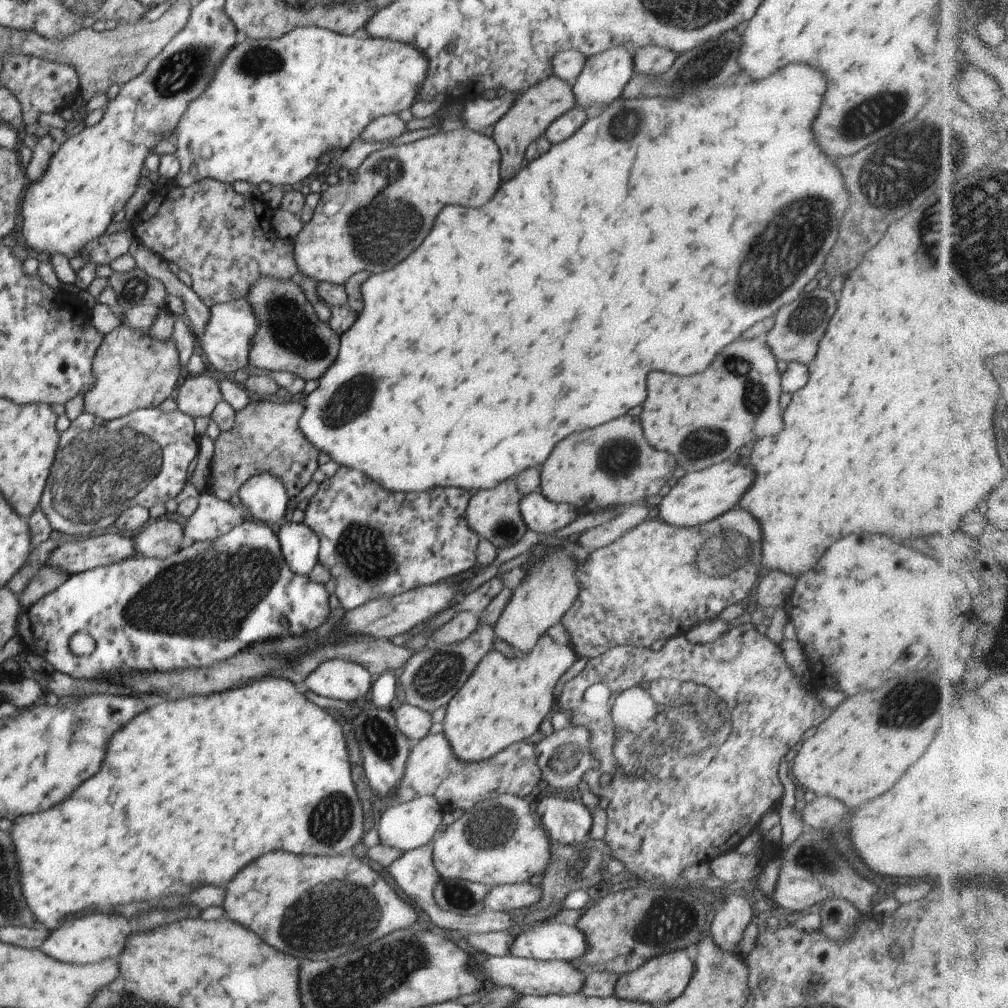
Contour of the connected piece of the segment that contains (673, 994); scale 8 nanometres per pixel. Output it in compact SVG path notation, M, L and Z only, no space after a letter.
M685 950L664 952L657 958L647 960L640 968L618 976L613 994L621 999L644 1001L651 1005L656 1002L670 1002L686 990L694 973L694 963Z

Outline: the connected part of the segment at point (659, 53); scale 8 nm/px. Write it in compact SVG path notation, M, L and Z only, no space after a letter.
M648 45L634 52L634 72L638 75L659 75L666 72L678 55L669 48Z

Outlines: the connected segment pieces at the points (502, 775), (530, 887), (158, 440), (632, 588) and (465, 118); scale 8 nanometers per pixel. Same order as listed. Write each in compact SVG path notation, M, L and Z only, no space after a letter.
M444 732L428 734L413 744L399 790L394 795L388 796L388 798L392 796L394 802L389 801L387 805L432 795L442 805L452 804L455 809L467 811L477 802L506 792L524 798L542 782L541 776L535 746L532 743L515 742L494 756L475 763L457 757Z
M522 883L493 887L486 895L486 909L507 911L522 909L534 905L541 898L541 886L538 884Z
M158 407L138 409L109 421L83 412L71 421L67 430L59 433L54 464L41 496L40 508L54 530L66 534L88 534L112 526L130 507L140 505L149 509L154 504L165 504L176 498L186 486L188 466L199 453L198 440L194 419L178 409L169 412Z
M733 508L706 524L691 527L674 526L650 517L621 539L591 552L586 564L579 565L575 572L580 583L579 598L560 623L568 630L570 645L578 658L597 657L618 645L650 647L660 638L685 634L694 625L712 619L712 616L718 617L724 608L742 602L748 596L760 580L761 546L760 526L748 510Z
M500 93L494 99L482 97L466 103L459 118L464 123L464 128L480 133L486 126L496 124L514 102L518 93Z

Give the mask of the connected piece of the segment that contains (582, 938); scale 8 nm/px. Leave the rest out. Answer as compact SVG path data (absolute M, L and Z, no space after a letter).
M552 923L522 931L512 943L511 954L541 961L574 961L589 951L587 936L577 926Z

